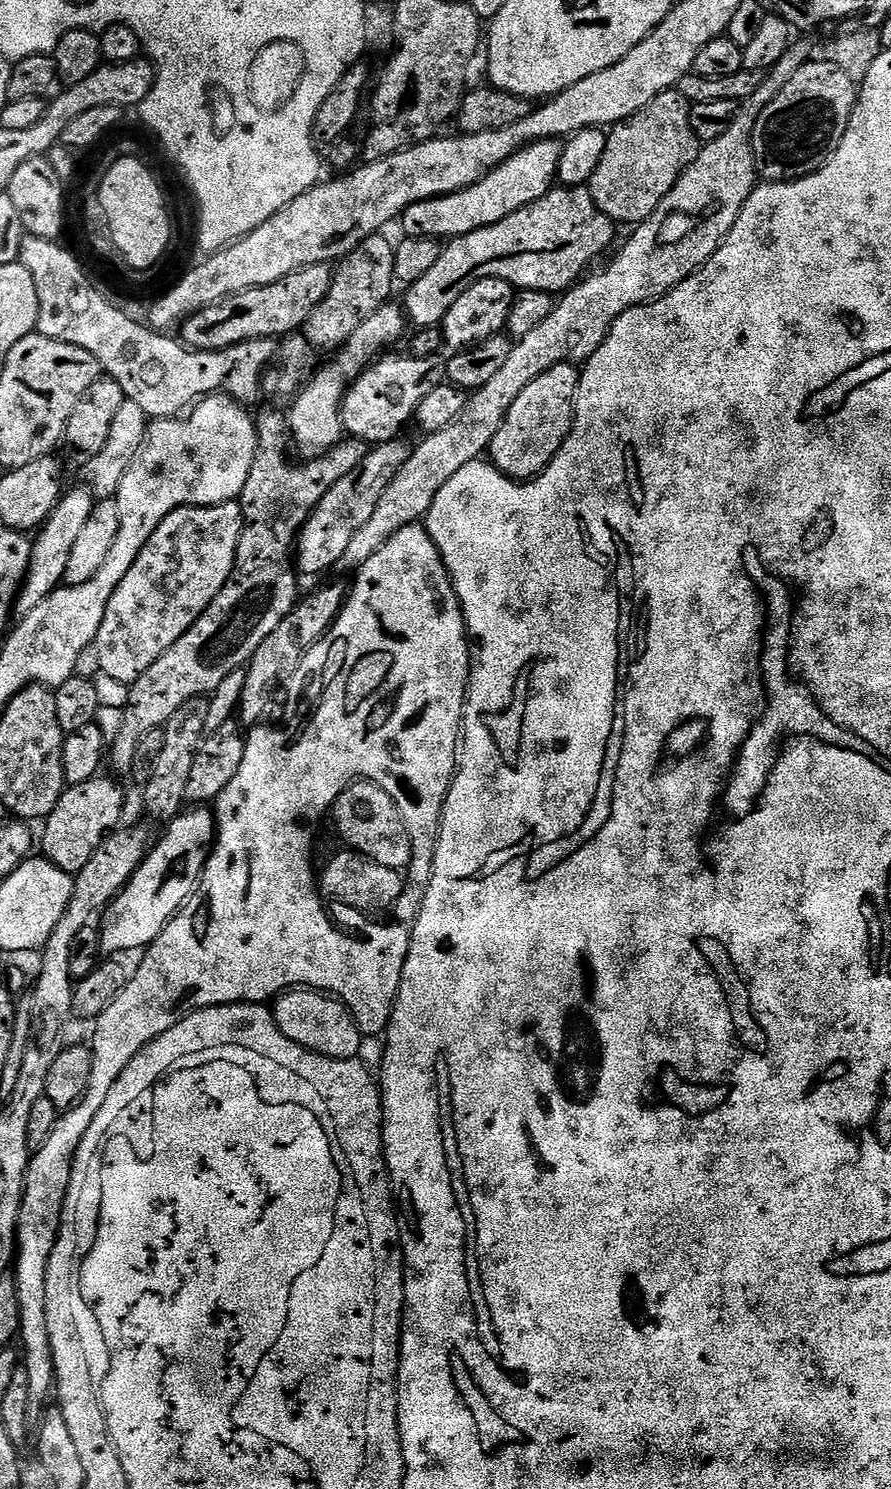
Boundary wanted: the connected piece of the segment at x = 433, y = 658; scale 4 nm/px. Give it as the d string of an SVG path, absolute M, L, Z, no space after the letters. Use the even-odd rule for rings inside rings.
M423 523L411 524L398 530L398 534L394 534L394 538L390 538L390 542L386 542L386 546L382 546L382 550L378 550L378 554L374 554L374 558L370 558L370 562L366 562L359 568L354 579L356 581L353 582L352 588L350 584L350 591L344 601L344 609L338 614L338 618L332 624L329 632L313 648L309 648L305 652L296 675L290 681L290 691L287 693L289 704L288 709L284 712L284 725L273 736L264 729L264 726L253 727L247 733L242 766L238 766L238 774L234 774L234 782L230 782L230 786L226 786L226 790L222 790L220 797L214 801L216 843L212 847L212 855L205 863L204 874L198 885L200 908L196 904L197 901L192 900L176 913L174 922L168 925L166 931L153 944L148 945L143 953L144 961L137 966L136 973L131 973L125 988L114 999L114 1002L106 1007L105 1012L95 1019L96 1033L93 1034L92 1040L90 1039L92 1069L90 1070L90 1082L86 1086L84 1096L73 1108L65 1108L57 1115L54 1130L50 1130L50 1138L46 1138L46 1142L42 1142L42 1146L32 1153L32 1160L26 1170L22 1206L18 1214L14 1257L14 1275L18 1286L18 1306L20 1307L18 1340L19 1343L24 1343L22 1367L28 1371L30 1401L27 1414L31 1421L39 1421L47 1409L50 1402L48 1396L50 1400L50 1393L53 1391L54 1379L58 1371L58 1361L50 1350L50 1326L46 1326L46 1266L50 1266L50 1258L54 1254L54 1246L58 1242L60 1219L64 1213L64 1203L70 1186L76 1153L80 1151L82 1138L86 1138L86 1130L90 1130L90 1122L94 1122L94 1118L98 1118L98 1110L102 1106L102 1102L106 1102L106 1094L110 1094L110 1090L114 1086L114 1082L118 1082L122 1070L126 1070L126 1066L130 1066L130 1062L146 1045L154 1042L162 1034L166 1034L166 1030L178 1026L178 1022L182 1022L185 1018L185 1010L213 1008L223 1004L264 1004L275 1001L277 996L289 990L299 988L319 990L335 996L341 1004L348 1007L348 1011L351 1012L365 1037L376 1036L379 1032L380 1035L387 1033L388 1024L392 1021L392 1010L396 1007L396 995L400 989L400 979L404 969L405 949L412 938L412 925L416 923L416 916L424 904L424 896L428 893L436 857L436 839L440 837L440 819L444 813L444 803L448 797L448 791L454 784L453 777L455 777L458 763L458 733L464 722L464 702L470 683L470 640L466 635L464 611L460 608L460 600L456 596L452 580L448 577L444 559L440 556L438 546L430 538L427 527ZM356 781L377 784L393 799L401 812L409 838L412 840L412 862L406 869L406 887L394 907L394 915L396 914L396 920L400 925L393 930L389 940L381 942L380 948L376 944L367 944L364 940L355 940L354 937L339 932L332 925L332 920L328 917L326 910L328 908L318 891L317 873L312 873L312 836L308 833L308 824L314 823L324 811L327 813L337 798Z

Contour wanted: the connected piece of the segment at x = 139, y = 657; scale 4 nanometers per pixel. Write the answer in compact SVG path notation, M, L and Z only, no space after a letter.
M236 500L205 508L179 508L160 523L158 530L150 534L146 546L142 546L126 578L118 582L118 590L114 590L106 606L102 626L98 626L94 643L98 646L98 662L103 675L118 678L118 682L130 686L142 678L142 674L146 674L146 670L150 670L150 666L154 666L154 662L158 662L158 658L162 658L162 654L194 626L194 622L198 622L234 570L243 529L244 515Z

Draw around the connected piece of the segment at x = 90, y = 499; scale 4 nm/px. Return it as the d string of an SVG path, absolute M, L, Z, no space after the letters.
M87 486L72 490L70 488L61 495L55 510L48 515L48 521L35 533L32 540L30 566L27 574L24 575L24 582L19 592L16 593L14 612L17 617L23 618L26 614L30 614L34 606L46 602L46 598L50 598L52 591L64 584L66 565L69 562L74 541L80 537L97 503L96 497L92 495L92 489Z

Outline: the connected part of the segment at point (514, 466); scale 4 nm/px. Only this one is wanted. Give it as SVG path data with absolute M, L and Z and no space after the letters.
M575 364L550 366L546 374L534 378L534 382L530 382L530 386L526 386L522 394L514 398L514 406L510 406L487 450L490 462L503 476L523 482L540 476L542 470L550 466L554 454L558 454L564 439L572 430L580 374L581 369Z

